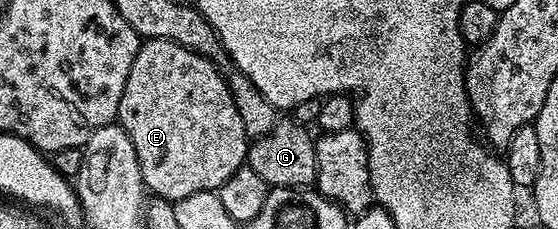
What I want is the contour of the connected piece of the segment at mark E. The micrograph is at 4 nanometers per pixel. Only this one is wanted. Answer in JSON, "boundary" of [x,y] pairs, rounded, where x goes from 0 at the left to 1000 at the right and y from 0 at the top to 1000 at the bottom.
{"boundary":[[[258,170],[253,183],[240,284],[233,284],[233,336],[226,336],[226,389],[219,389],[219,441],[208,498],[213,555],[233,598],[233,633],[240,633],[260,821],[294,873],[314,878],[364,834],[392,838],[398,803],[428,729],[439,725],[444,690],[448,603],[396,297],[369,245],[310,175]]]}

